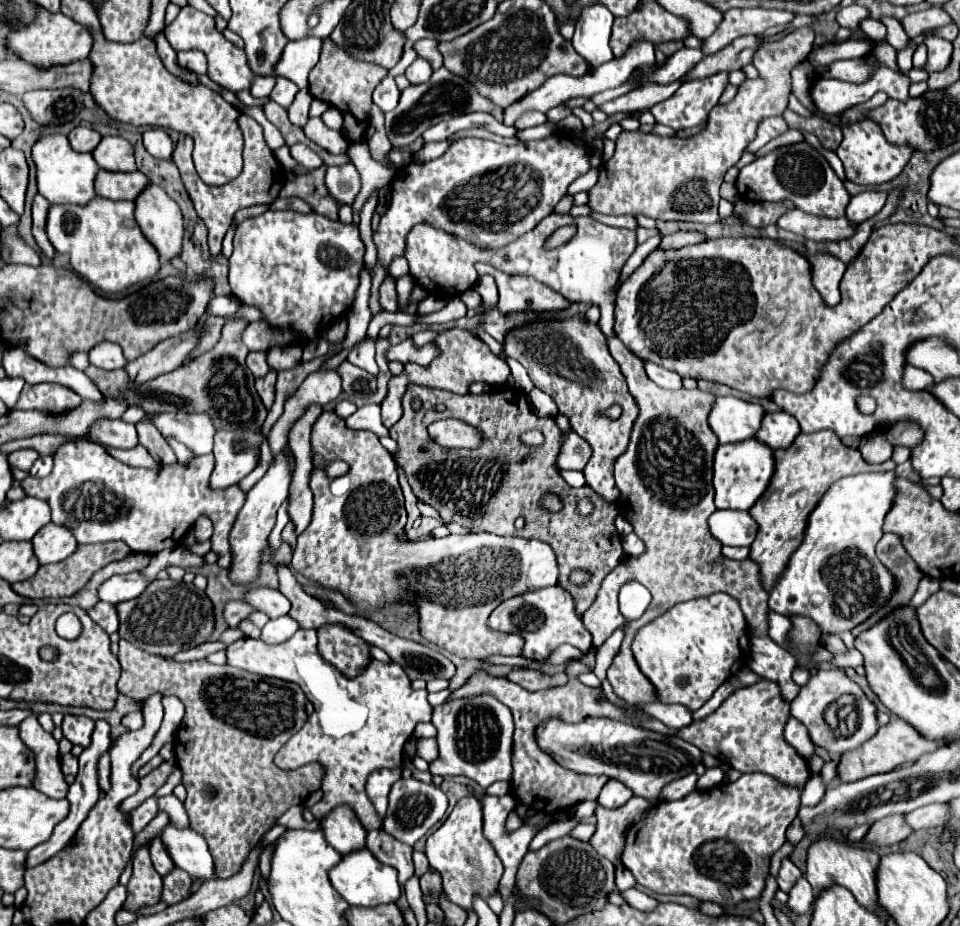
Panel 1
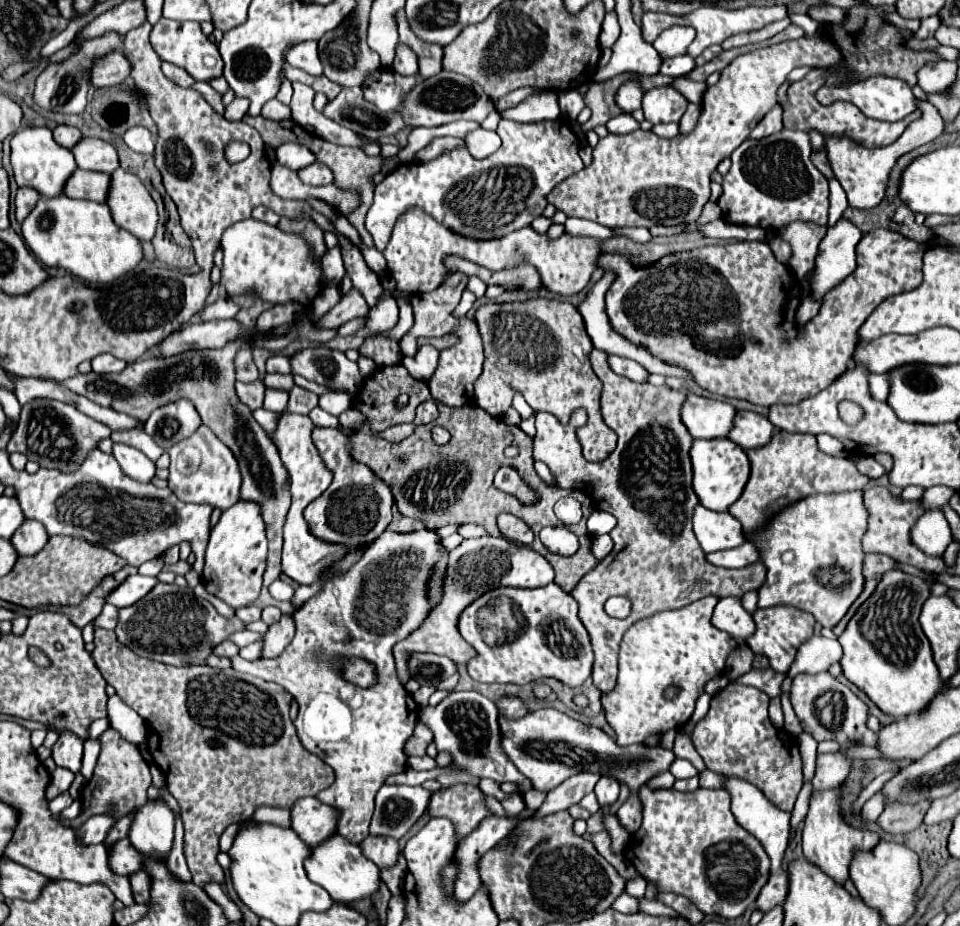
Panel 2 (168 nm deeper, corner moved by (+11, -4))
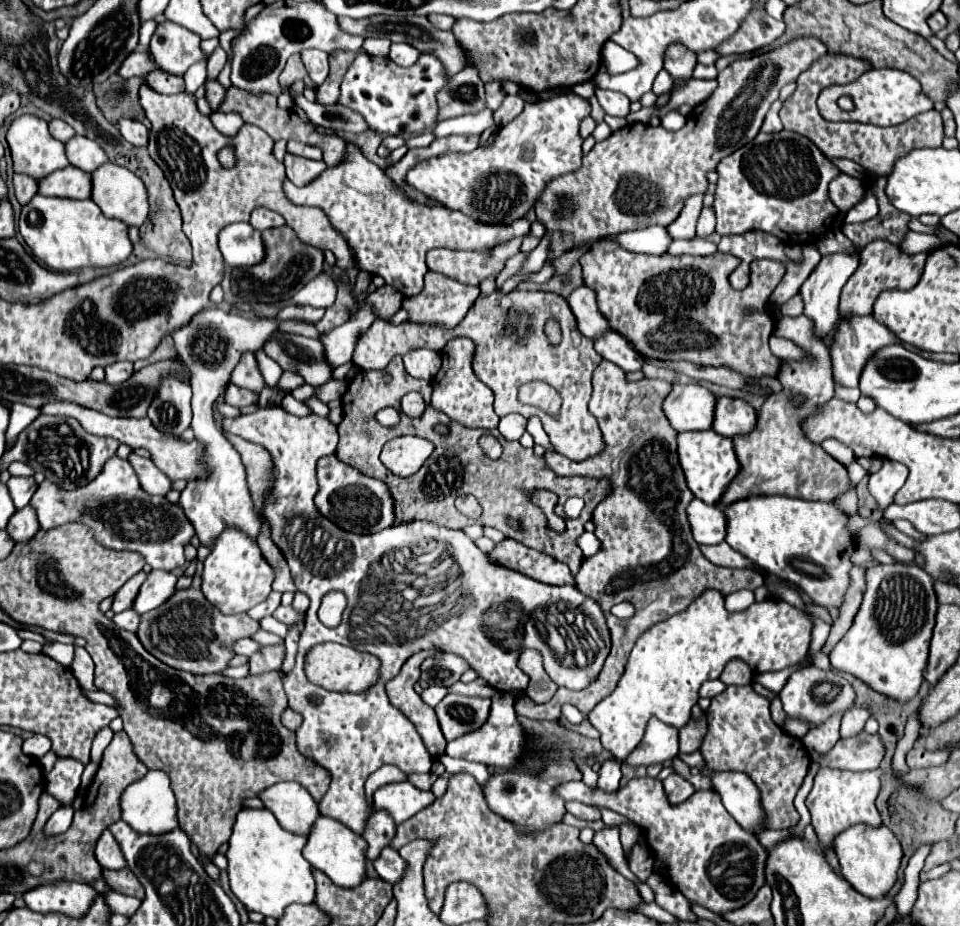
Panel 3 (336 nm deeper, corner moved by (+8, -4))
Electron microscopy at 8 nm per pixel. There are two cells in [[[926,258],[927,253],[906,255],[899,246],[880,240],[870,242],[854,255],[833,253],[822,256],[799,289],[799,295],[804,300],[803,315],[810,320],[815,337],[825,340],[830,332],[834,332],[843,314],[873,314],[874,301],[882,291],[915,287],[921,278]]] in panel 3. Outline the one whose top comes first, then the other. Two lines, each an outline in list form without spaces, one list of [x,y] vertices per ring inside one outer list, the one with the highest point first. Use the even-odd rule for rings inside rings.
[[[872,241],[865,249],[859,250],[859,265],[853,276],[846,282],[841,299],[839,299],[839,316],[843,314],[858,314],[867,316],[873,314],[874,301],[882,291],[899,289],[907,290],[915,287],[921,278],[927,253],[906,255],[899,248],[887,244],[887,241]]]
[[[833,253],[832,255],[822,256],[808,279],[802,283],[799,295],[804,300],[803,315],[807,320],[810,320],[812,331],[819,340],[825,340],[830,332],[834,332],[840,318],[839,299],[841,299],[844,285],[850,280],[850,276],[853,276],[859,261],[860,256],[858,253],[854,255]]]

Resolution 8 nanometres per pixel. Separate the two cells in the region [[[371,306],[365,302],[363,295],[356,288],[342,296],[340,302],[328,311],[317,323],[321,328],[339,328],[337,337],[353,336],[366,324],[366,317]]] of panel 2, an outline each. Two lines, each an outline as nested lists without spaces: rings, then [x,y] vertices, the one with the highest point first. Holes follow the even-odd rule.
[[[356,288],[342,296],[340,302],[328,311],[317,323],[321,328],[335,328],[347,323],[350,319],[369,314],[371,306],[365,302],[363,295]]]
[[[357,317],[354,319],[350,319],[347,323],[339,326],[339,331],[337,333],[337,337],[346,337],[353,336],[356,331],[359,331],[366,324],[366,317]]]

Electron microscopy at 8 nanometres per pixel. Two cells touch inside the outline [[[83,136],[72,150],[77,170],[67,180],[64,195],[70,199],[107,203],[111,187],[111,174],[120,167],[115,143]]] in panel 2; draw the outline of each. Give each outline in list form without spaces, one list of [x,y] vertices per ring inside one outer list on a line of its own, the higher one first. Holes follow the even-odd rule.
[[[92,135],[83,136],[72,150],[78,169],[113,174],[120,167],[115,143],[93,139]]]
[[[78,169],[67,180],[64,195],[70,199],[107,203],[111,187],[111,174]]]

